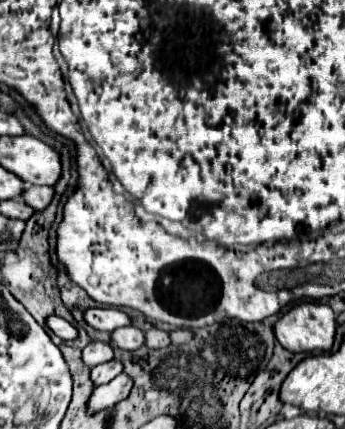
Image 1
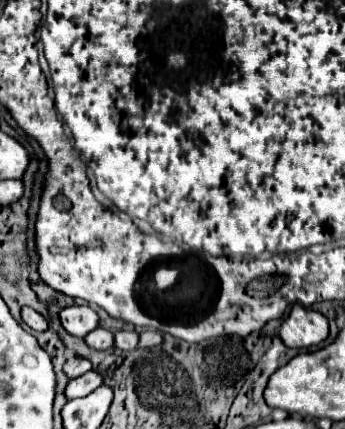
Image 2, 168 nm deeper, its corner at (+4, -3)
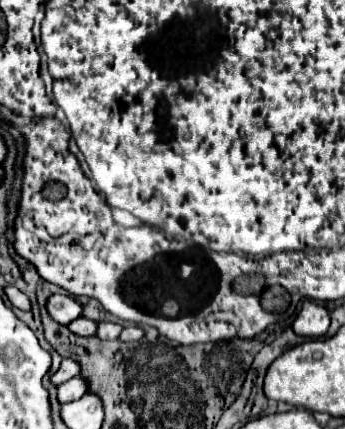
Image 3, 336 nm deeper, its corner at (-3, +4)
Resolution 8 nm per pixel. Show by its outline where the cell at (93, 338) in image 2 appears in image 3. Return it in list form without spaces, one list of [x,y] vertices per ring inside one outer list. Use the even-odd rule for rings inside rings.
[[[79,316],[79,320],[73,320],[73,324],[67,324],[67,328],[69,328],[73,334],[77,334],[77,336],[95,336],[97,322]]]

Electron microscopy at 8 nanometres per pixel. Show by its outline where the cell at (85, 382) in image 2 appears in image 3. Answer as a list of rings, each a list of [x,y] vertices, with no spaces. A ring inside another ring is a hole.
[[[75,376],[75,378],[71,378],[69,382],[65,382],[65,384],[61,384],[61,386],[57,388],[57,400],[59,400],[59,404],[71,402],[71,400],[75,400],[75,398],[79,400],[85,392],[87,392],[85,382],[79,380],[79,376]]]

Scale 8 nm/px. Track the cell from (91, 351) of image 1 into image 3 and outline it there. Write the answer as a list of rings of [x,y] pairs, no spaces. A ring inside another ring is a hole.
[[[63,360],[61,366],[59,366],[59,370],[51,376],[51,384],[53,386],[61,386],[63,382],[75,378],[77,374],[79,374],[79,366],[73,364],[73,360]]]

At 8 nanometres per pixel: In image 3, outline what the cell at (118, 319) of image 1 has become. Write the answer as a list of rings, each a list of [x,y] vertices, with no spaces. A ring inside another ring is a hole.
[[[53,294],[47,298],[47,312],[53,320],[57,320],[59,324],[69,324],[71,320],[81,316],[81,304],[77,300],[73,300],[71,296],[63,296],[63,294]]]

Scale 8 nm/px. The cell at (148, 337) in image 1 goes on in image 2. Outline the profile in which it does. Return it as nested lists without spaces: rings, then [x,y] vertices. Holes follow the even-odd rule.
[[[118,331],[114,333],[114,339],[116,339],[116,347],[118,349],[136,349],[138,347],[138,341],[140,341],[140,335],[136,331]]]

